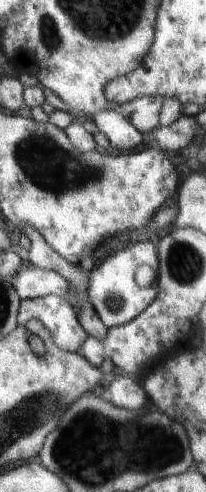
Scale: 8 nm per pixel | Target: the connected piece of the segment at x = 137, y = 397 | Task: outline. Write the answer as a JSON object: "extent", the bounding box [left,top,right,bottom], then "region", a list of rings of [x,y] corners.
{"extent":[106,376,149,411],"region":[[[116,376],[111,382],[106,396],[111,402],[127,407],[131,411],[141,411],[149,403],[149,395],[139,380],[135,381],[133,376]]]}

